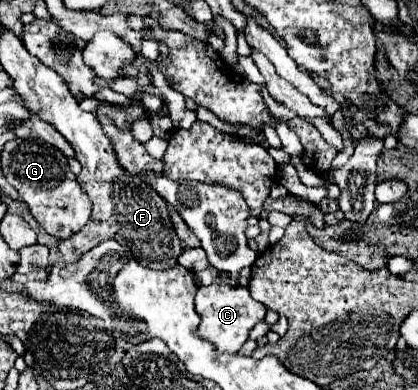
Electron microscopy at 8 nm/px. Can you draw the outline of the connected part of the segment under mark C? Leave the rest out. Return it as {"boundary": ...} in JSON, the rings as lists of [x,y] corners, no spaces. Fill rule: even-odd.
{"boundary":[[[220,273],[208,287],[200,287],[196,293],[196,313],[200,315],[200,337],[210,341],[218,353],[236,353],[248,339],[250,329],[266,315],[266,307],[254,301],[246,287],[230,287],[228,273]]]}

